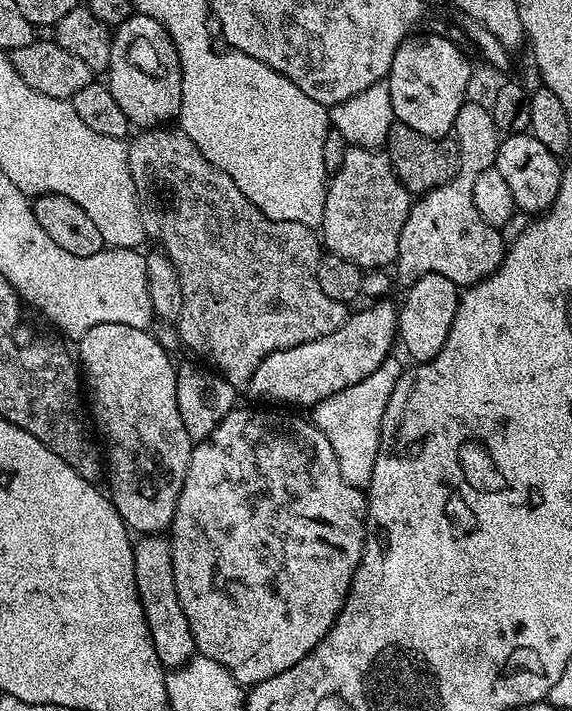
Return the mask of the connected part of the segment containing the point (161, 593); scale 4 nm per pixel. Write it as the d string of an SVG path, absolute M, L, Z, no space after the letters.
M144 534L132 545L134 554L134 578L142 610L150 630L154 654L158 654L165 670L175 670L188 663L196 652L196 643L190 634L190 622L182 614L182 602L178 602L178 590L174 586L174 562L172 541L164 534Z

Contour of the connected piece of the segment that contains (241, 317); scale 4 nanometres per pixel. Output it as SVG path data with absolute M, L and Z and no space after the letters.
M179 127L145 128L135 134L137 136L133 135L127 141L127 145L130 175L136 187L142 226L145 227L147 239L149 241L157 240L160 243L157 245L170 258L170 262L174 262L174 266L178 270L178 278L182 286L182 314L178 321L178 327L180 327L180 340L186 347L193 348L194 351L208 356L209 362L207 361L207 363L225 380L229 380L232 385L244 386L254 374L256 367L270 353L294 346L302 346L306 342L314 342L326 334L334 334L334 330L338 330L338 326L345 324L350 315L349 305L338 302L334 298L326 298L326 294L322 294L322 286L318 286L316 268L322 259L322 240L313 229L302 226L298 222L282 222L266 218L266 214L262 214L262 210L258 210L258 206L250 203L242 194L242 190L238 190L238 186L234 186L230 174L218 170L218 166L214 166L214 162L205 158L202 150L198 150L195 142L185 132L181 132Z

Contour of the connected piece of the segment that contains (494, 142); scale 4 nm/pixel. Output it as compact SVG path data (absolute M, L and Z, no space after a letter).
M466 102L458 110L456 127L454 129L454 143L458 149L460 167L456 169L456 176L448 183L423 193L413 203L410 214L402 226L402 234L398 238L398 254L394 261L394 272L400 275L404 286L422 278L426 274L442 274L442 278L450 278L457 286L471 286L495 272L498 265L504 261L506 241L503 231L490 226L478 214L478 206L474 206L474 182L482 170L493 167L496 163L496 151L500 148L502 133L494 126L494 118L487 107L480 104Z

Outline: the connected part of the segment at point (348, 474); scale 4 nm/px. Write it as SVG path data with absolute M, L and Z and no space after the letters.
M389 358L374 370L362 382L354 382L354 386L346 386L346 390L338 390L338 394L330 394L322 402L318 402L310 412L310 419L322 434L326 434L334 454L338 458L338 470L342 470L342 478L350 482L350 486L361 490L367 489L370 478L374 474L374 458L380 445L382 430L382 414L386 414L386 402L390 394L394 394L394 386L404 372L405 365L399 364L395 358Z

